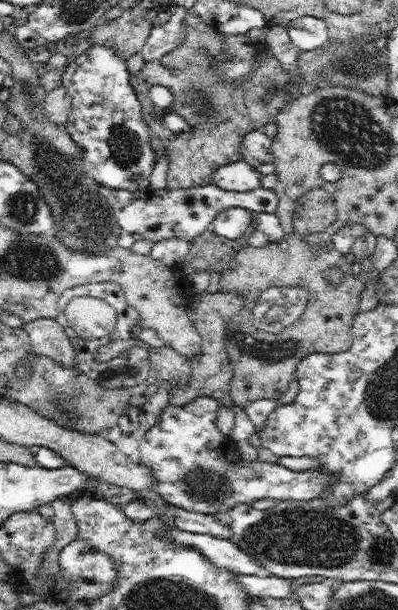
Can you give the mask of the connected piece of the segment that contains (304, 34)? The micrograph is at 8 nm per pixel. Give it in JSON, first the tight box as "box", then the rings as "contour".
{"box":[287,16,328,51],"contour":[[[304,16],[287,25],[292,43],[299,51],[310,51],[328,43],[326,20],[316,16]]]}

